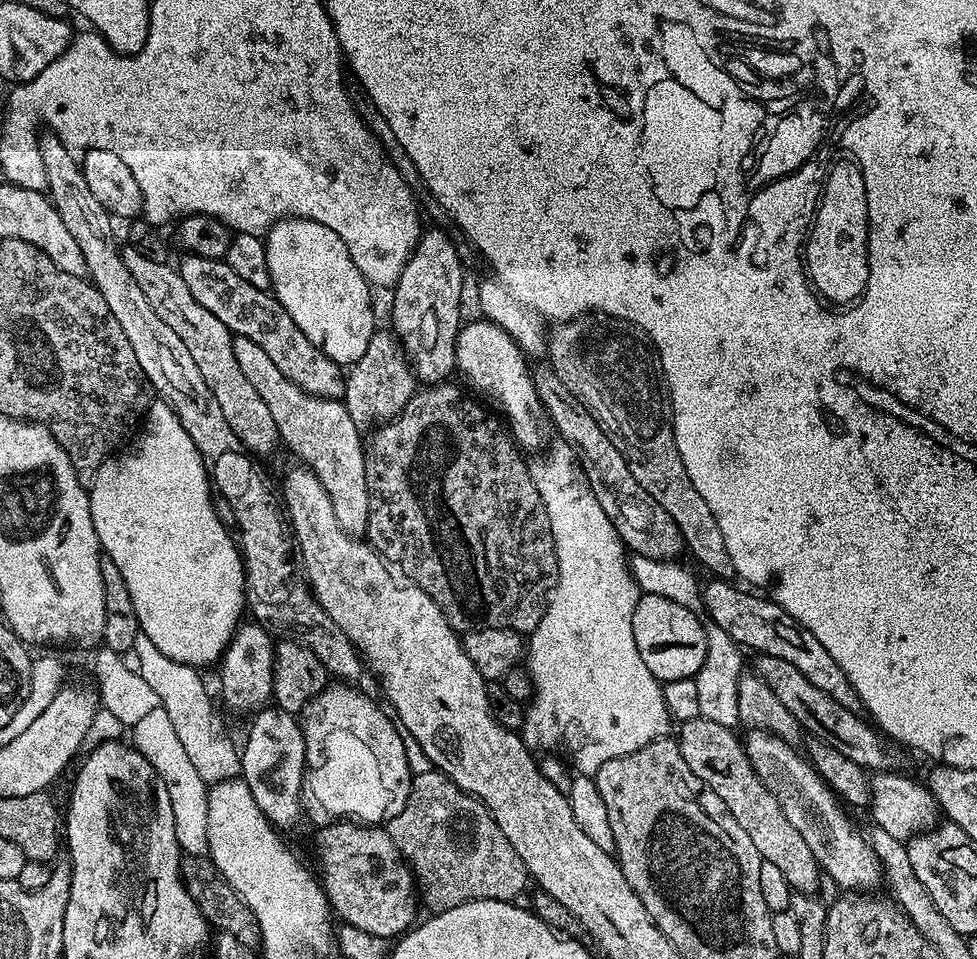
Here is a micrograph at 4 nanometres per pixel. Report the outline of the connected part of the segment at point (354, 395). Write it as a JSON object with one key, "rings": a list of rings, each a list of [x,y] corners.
{"rings":[[[377,330],[370,338],[370,346],[366,346],[366,354],[347,369],[342,399],[357,428],[372,430],[399,416],[417,391],[416,374],[404,355],[404,347],[391,331]]]}

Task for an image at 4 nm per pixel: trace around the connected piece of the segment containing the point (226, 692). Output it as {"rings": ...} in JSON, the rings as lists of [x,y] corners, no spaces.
{"rings":[[[259,622],[241,623],[228,643],[228,649],[218,661],[220,668],[220,692],[224,695],[224,704],[236,712],[255,713],[272,700],[274,682],[274,647],[273,637],[267,628]]]}

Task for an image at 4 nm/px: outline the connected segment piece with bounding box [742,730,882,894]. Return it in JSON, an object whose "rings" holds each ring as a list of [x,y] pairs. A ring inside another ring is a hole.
{"rings":[[[752,730],[747,734],[749,736],[743,737],[742,745],[754,774],[758,774],[762,786],[774,794],[790,826],[794,826],[794,830],[806,838],[806,846],[810,846],[810,854],[814,854],[821,873],[827,879],[829,876],[838,887],[844,888],[840,890],[852,894],[868,894],[879,889],[876,887],[881,887],[882,873],[878,858],[865,833],[859,832],[848,821],[836,793],[828,788],[807,759],[799,751],[795,752],[797,749],[793,745],[787,744],[782,738],[771,736],[769,732]]]}

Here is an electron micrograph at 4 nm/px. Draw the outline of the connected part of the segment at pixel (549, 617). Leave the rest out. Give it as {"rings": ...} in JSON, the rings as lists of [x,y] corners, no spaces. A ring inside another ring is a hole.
{"rings":[[[556,442],[537,464],[531,465],[530,471],[550,518],[558,558],[558,578],[556,589],[548,600],[546,614],[526,644],[526,667],[532,675],[532,699],[524,713],[522,739],[529,749],[541,748],[544,752],[557,752],[565,756],[576,767],[577,773],[595,774],[601,766],[610,762],[610,758],[630,754],[652,740],[669,735],[670,715],[663,698],[661,681],[650,674],[634,642],[634,606],[642,592],[670,598],[696,612],[702,606],[702,588],[689,570],[675,561],[635,555],[632,558],[632,572],[628,569],[624,561],[624,541],[610,518],[606,518],[606,510],[598,506],[598,498],[594,498],[594,490],[590,490],[588,479],[580,469],[580,461],[571,446]]]}

